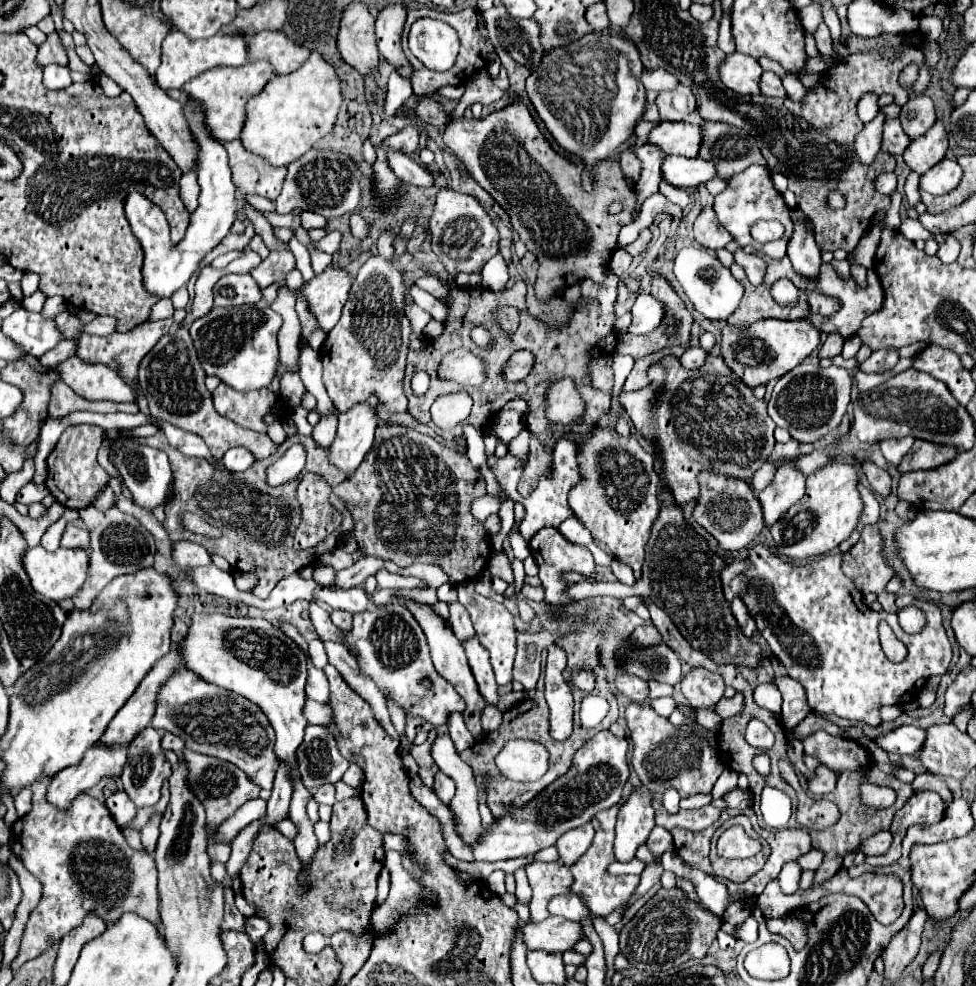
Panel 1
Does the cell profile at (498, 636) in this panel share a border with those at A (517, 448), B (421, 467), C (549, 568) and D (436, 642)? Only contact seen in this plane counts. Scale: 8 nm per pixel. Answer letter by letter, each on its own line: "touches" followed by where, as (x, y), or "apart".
A: apart
B: touches (465, 582)
C: apart
D: apart

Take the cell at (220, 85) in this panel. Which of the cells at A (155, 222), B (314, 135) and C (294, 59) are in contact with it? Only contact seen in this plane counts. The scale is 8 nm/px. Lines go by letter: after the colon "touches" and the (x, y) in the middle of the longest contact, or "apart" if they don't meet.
A: touches (205, 119)
B: touches (247, 103)
C: touches (265, 60)

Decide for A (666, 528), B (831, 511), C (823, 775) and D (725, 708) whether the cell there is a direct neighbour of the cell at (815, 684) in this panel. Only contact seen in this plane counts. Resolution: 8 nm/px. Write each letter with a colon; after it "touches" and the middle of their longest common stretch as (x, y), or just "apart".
A: touches (720, 584)
B: touches (817, 556)
C: apart
D: apart

